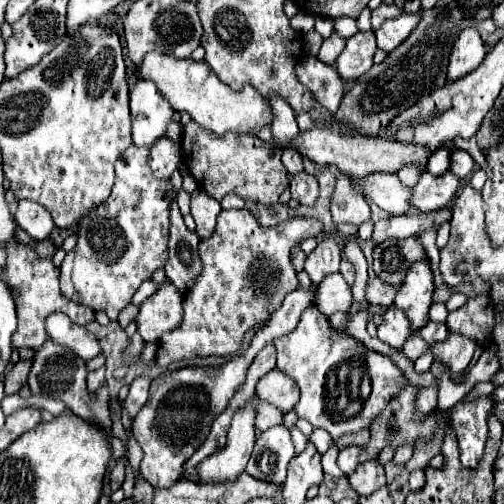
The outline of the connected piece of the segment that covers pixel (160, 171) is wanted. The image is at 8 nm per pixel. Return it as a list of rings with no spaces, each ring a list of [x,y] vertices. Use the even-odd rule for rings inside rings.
[[[162,136],[162,140],[158,140],[154,148],[150,148],[150,166],[156,178],[170,178],[178,162],[180,162],[180,150],[176,142],[172,142],[170,138]]]

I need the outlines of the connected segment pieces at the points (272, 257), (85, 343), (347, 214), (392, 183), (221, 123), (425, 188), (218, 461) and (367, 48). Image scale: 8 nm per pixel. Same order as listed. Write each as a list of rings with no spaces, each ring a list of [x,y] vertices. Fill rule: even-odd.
[[[222,210],[218,216],[218,224],[214,236],[200,240],[200,258],[204,262],[204,270],[198,276],[198,282],[184,296],[184,320],[182,324],[166,332],[160,338],[156,364],[168,366],[172,362],[180,362],[196,356],[234,356],[240,350],[242,338],[248,330],[264,324],[266,318],[282,304],[284,296],[298,288],[296,270],[290,266],[290,250],[300,244],[300,240],[310,236],[320,236],[322,224],[314,218],[292,218],[272,228],[262,228],[256,218],[248,210]]]
[[[50,314],[46,318],[46,334],[52,342],[70,348],[82,360],[90,360],[100,354],[100,344],[92,332],[70,322],[66,314]]]
[[[338,178],[330,200],[330,212],[334,224],[362,224],[370,220],[370,206],[366,204],[364,196],[352,188],[348,178]]]
[[[376,172],[370,174],[364,180],[364,188],[360,188],[362,194],[370,196],[382,210],[400,216],[410,210],[410,186],[404,186],[396,174],[384,174]]]
[[[148,52],[142,64],[136,68],[136,76],[142,80],[152,80],[158,92],[162,92],[164,100],[168,100],[174,110],[188,112],[194,122],[218,134],[254,134],[256,130],[272,124],[272,108],[254,88],[246,86],[242,92],[234,92],[228,84],[218,80],[206,62],[196,62],[192,58],[180,60],[158,52]]]
[[[424,172],[418,184],[414,186],[412,194],[412,208],[420,212],[434,212],[444,206],[456,196],[460,190],[462,180],[454,176],[452,172],[446,172],[442,176],[432,176],[430,172]]]
[[[250,398],[246,400],[246,406],[240,406],[232,416],[228,428],[228,446],[224,446],[198,466],[204,484],[232,480],[244,472],[256,440],[254,418],[256,418],[256,404],[254,398]]]
[[[358,32],[348,38],[344,52],[336,60],[336,68],[344,80],[356,80],[372,68],[372,56],[376,52],[374,32]]]

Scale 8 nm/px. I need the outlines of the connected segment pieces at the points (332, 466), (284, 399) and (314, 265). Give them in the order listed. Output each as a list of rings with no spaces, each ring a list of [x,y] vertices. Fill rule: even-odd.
[[[332,444],[332,448],[322,456],[322,466],[324,466],[324,472],[326,472],[326,474],[336,476],[336,478],[342,478],[344,472],[338,468],[336,458],[338,458],[338,448]]]
[[[274,368],[258,382],[256,396],[264,402],[274,404],[282,412],[290,412],[298,402],[298,386],[294,384],[294,380],[290,380],[290,376]]]
[[[326,236],[324,240],[318,242],[314,252],[308,254],[304,270],[310,274],[312,282],[318,284],[324,276],[338,272],[338,266],[340,266],[340,246],[336,238]]]

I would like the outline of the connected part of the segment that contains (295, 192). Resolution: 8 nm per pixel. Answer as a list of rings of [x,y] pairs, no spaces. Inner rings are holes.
[[[300,172],[300,174],[292,176],[290,192],[292,192],[292,198],[298,200],[304,206],[314,206],[316,198],[320,194],[318,182],[310,174],[306,174],[306,172]]]

